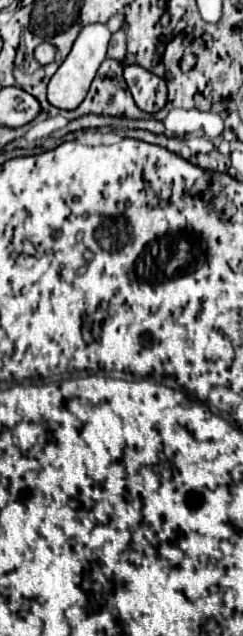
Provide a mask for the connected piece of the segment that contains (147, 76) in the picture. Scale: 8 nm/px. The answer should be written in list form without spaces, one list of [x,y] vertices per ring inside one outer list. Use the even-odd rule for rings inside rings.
[[[124,67],[124,79],[132,93],[134,101],[146,113],[158,113],[168,101],[168,87],[162,77],[138,67]]]

